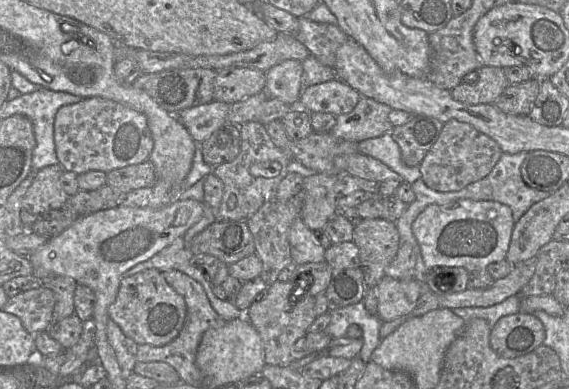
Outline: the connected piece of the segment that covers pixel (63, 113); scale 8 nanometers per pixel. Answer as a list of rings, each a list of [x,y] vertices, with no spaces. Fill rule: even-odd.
[[[101,97],[83,98],[78,103],[62,106],[55,115],[54,141],[61,167],[77,175],[88,171],[108,173],[114,169],[142,163],[149,159],[153,149],[153,139],[146,116],[120,103]]]

